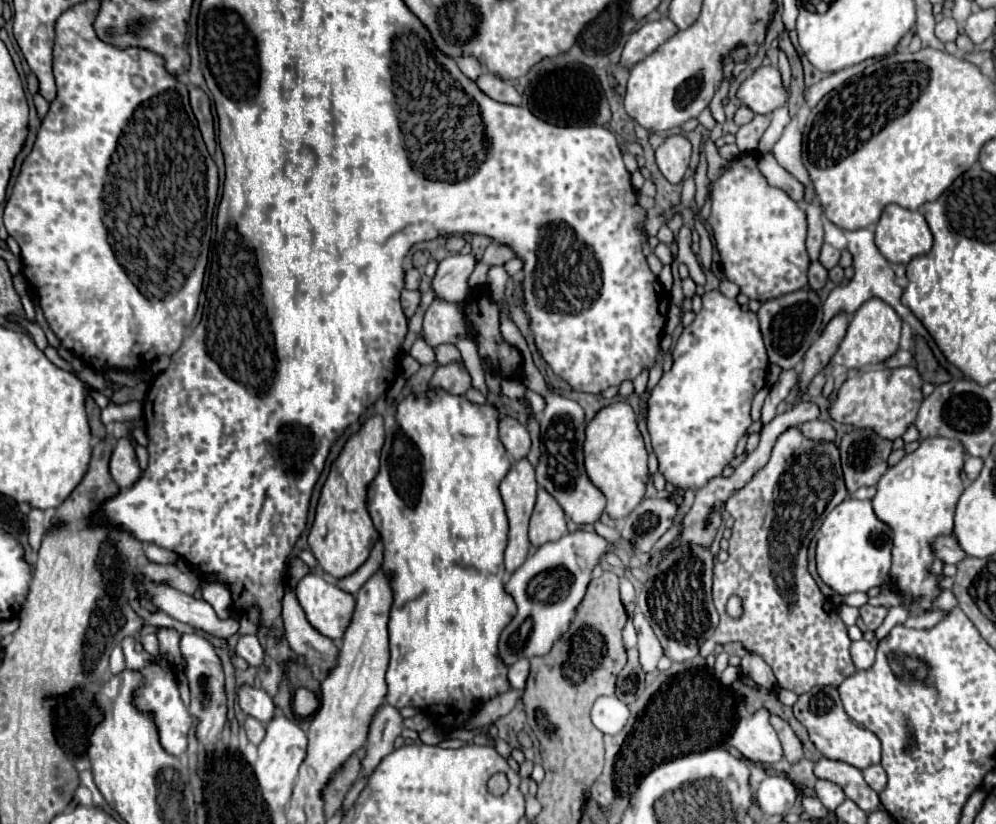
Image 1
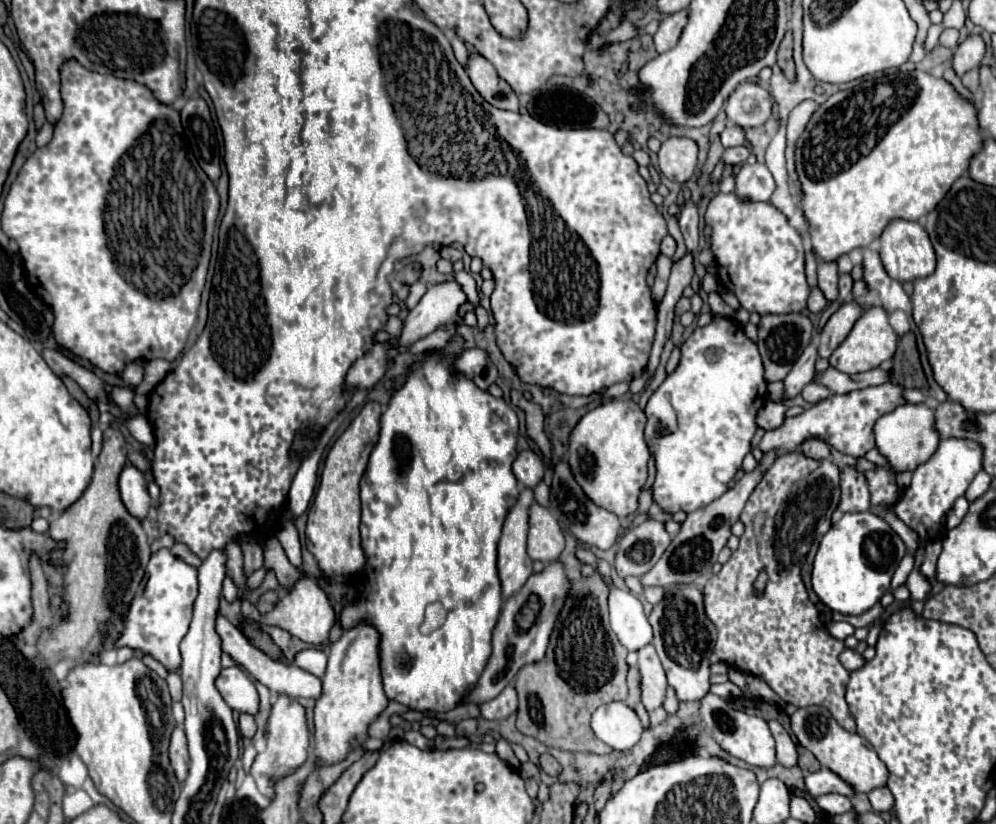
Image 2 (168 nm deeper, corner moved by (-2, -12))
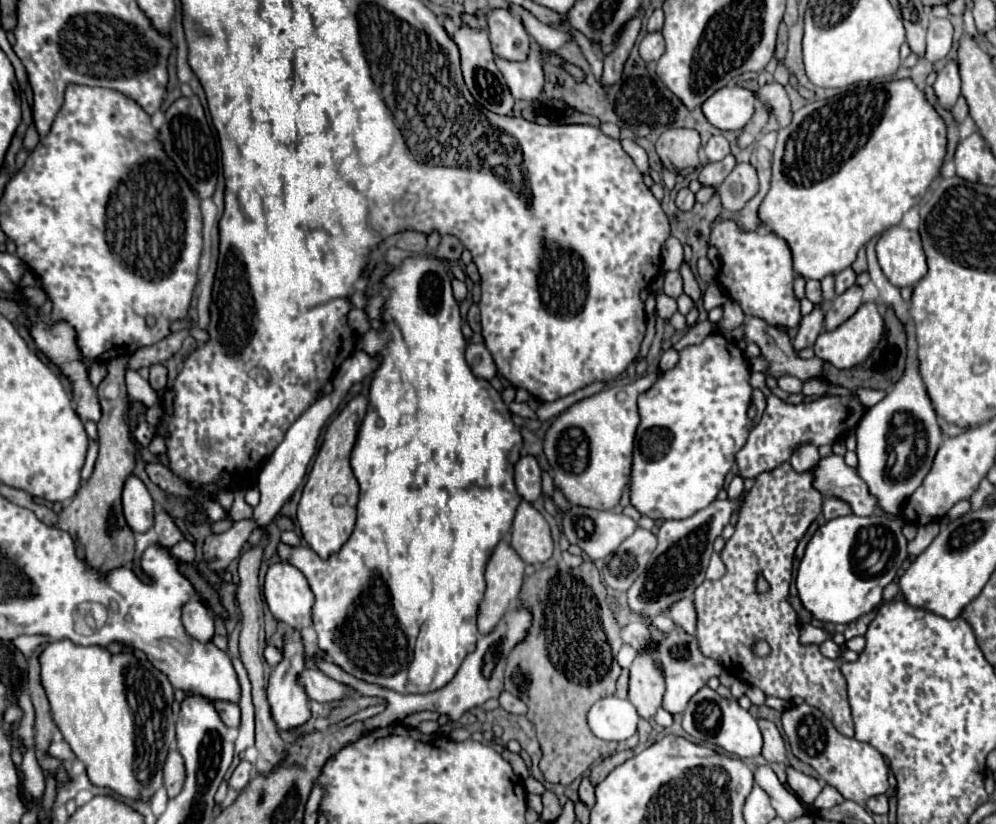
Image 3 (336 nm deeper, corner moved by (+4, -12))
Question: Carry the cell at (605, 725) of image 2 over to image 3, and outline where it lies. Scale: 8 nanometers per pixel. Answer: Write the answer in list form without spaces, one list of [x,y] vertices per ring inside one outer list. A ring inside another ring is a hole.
[[[615,695],[599,699],[589,709],[589,727],[595,737],[605,741],[625,741],[637,733],[637,709]]]

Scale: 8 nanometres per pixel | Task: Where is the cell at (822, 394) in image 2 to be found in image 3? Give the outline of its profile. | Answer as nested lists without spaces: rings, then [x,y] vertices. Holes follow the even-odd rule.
[[[783,375],[783,377],[777,377],[777,387],[787,393],[801,393],[803,381],[797,377],[791,377],[791,375]]]

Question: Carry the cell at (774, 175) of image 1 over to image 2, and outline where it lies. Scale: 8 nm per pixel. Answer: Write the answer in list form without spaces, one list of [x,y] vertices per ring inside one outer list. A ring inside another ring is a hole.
[[[763,163],[743,165],[743,169],[737,173],[735,193],[739,197],[751,201],[769,201],[773,191],[775,191],[775,179],[771,171],[767,171],[767,165]]]

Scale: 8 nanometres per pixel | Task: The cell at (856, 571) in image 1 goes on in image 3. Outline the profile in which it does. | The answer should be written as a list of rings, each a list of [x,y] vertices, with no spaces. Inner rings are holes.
[[[851,513],[845,517],[831,519],[815,531],[815,535],[805,547],[805,555],[799,563],[797,581],[795,581],[799,599],[803,607],[813,615],[813,619],[819,619],[823,623],[847,625],[881,603],[885,585],[889,585],[895,579],[897,571],[901,569],[901,563],[907,559],[907,539],[901,529],[903,529],[903,521],[899,517],[889,517],[889,515],[857,517]]]

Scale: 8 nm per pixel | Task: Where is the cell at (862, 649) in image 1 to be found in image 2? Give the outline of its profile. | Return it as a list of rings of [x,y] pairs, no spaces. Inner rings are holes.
[[[845,649],[841,655],[839,655],[839,661],[843,663],[843,667],[847,671],[857,671],[859,667],[865,665],[865,659],[861,653],[857,653],[855,649]]]

